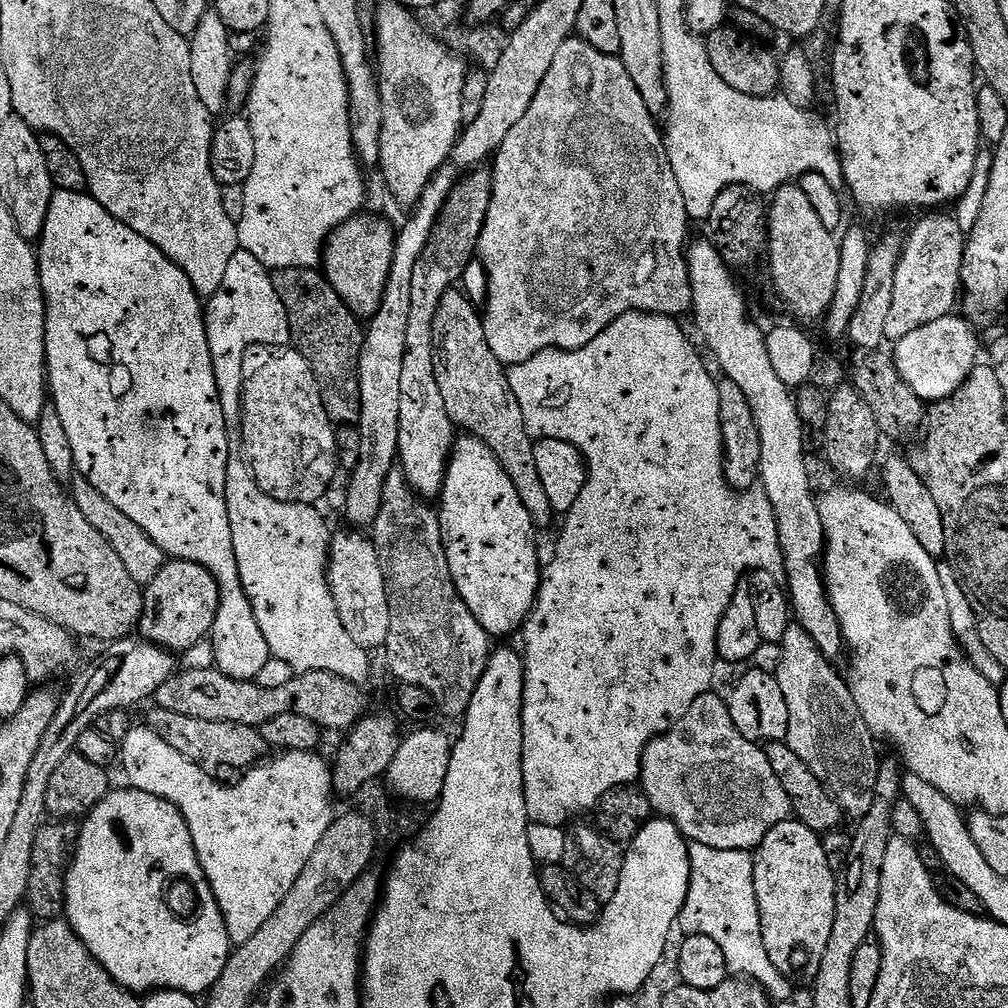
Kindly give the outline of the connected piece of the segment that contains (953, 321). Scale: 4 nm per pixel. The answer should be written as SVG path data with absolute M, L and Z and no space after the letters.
M960 314L938 318L938 322L929 322L926 326L919 323L913 326L894 347L898 374L902 374L906 386L925 402L950 398L981 359L975 331L977 329Z

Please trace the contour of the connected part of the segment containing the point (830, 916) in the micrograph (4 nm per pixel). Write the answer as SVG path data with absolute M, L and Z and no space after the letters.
M789 818L774 826L766 838L762 838L760 847L755 849L754 890L762 922L762 942L766 942L770 962L774 962L776 969L784 976L814 978L818 974L822 954L826 954L826 942L830 942L830 929L834 926L837 883L837 873L830 868L823 850L821 833L810 830L798 819Z

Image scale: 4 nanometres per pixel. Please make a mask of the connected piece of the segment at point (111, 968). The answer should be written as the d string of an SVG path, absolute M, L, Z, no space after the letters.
M123 786L109 791L102 802L87 816L83 817L79 825L80 836L76 839L76 851L72 853L72 862L68 865L66 878L66 898L64 911L71 928L78 934L78 938L94 954L94 958L112 975L121 988L133 994L151 994L161 990L166 992L185 992L188 996L203 997L212 991L218 982L222 970L226 966L228 957L234 945L228 939L226 922L222 918L222 910L210 890L210 882L206 882L206 874L198 862L198 854L194 850L194 838L190 838L190 826L186 826L186 818L166 798L158 798L154 794L146 794L146 790L138 790L131 786Z

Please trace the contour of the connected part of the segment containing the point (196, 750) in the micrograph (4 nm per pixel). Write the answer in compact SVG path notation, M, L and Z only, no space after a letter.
M153 707L146 720L147 727L154 730L168 745L174 746L182 758L201 766L221 764L224 768L247 770L263 761L269 755L268 744L262 738L260 729L242 726L238 722L206 722L206 718L186 718L186 714L174 714L174 710Z

